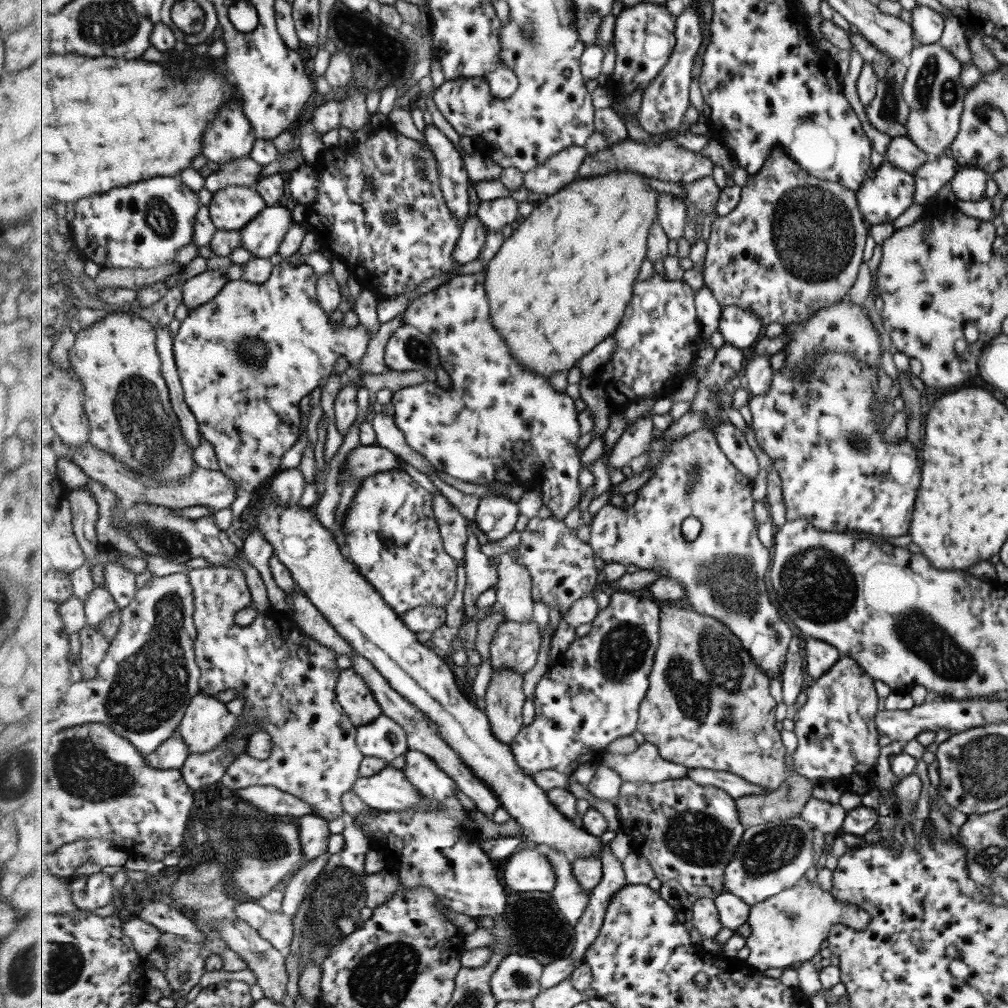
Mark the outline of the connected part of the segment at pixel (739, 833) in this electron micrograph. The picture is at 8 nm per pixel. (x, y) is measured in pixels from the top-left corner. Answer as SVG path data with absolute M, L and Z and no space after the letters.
M685 776L679 779L667 779L655 783L629 781L623 783L621 792L619 796L616 797L613 804L616 807L618 817L620 818L619 830L632 837L632 850L647 857L647 860L651 863L653 870L656 872L656 877L659 878L659 880L662 880L664 883L671 882L671 880L678 880L685 887L685 890L697 899L716 899L719 895L722 895L727 891L725 877L726 868L739 851L739 846L741 845L742 838L744 837L747 828L746 825L742 823L739 812L737 812L735 798L731 797L726 791L723 791L721 788L716 788L716 786L713 785L702 785L696 783L692 778Z

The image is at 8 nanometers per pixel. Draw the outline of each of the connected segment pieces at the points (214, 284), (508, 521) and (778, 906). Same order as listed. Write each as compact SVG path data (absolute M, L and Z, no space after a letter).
M222 269L203 271L183 283L183 303L188 309L211 302L229 283Z
M487 495L481 498L476 523L489 540L497 541L517 530L521 515L518 503L509 497Z
M805 877L793 888L772 896L752 907L748 923L752 926L746 946L750 949L749 964L760 970L769 968L796 968L798 962L809 961L819 952L821 940L825 940L834 926L844 924L861 930L869 915L858 906L838 901L828 890L821 890L817 881L808 882Z

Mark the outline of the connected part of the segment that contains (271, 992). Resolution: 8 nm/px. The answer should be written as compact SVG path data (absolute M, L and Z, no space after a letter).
M225 919L215 923L214 928L217 928L218 932L222 933L223 940L226 940L230 948L237 951L239 956L242 956L247 961L249 969L253 972L256 983L261 988L264 997L269 997L276 1002L279 1001L279 1005L282 1005L287 992L287 984L289 984L289 974L287 974L287 968L285 968L286 951L275 948L271 942L260 935L256 928L241 919L237 919L236 922Z

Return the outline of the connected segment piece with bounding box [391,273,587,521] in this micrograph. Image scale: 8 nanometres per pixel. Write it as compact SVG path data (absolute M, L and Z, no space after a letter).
M480 273L455 275L444 284L441 284L428 293L423 293L409 302L406 308L407 314L405 314L405 319L407 320L404 322L409 326L416 326L421 329L421 332L424 332L427 336L431 337L431 340L439 349L442 368L450 377L451 388L441 388L435 383L426 381L417 386L396 390L391 398L396 423L406 434L407 442L412 448L425 456L433 467L454 478L475 484L495 482L495 472L497 472L501 466L505 465L513 473L513 483L533 482L533 480L538 480L540 483L539 492L542 494L544 505L551 510L553 516L559 518L559 521L566 521L567 514L571 513L571 511L577 507L579 502L581 502L582 488L580 474L583 469L583 460L587 457L587 452L577 451L577 440L581 438L581 426L579 426L579 420L577 420L578 413L577 408L575 408L575 399L573 400L573 398L568 396L565 392L557 392L554 389L554 385L550 383L550 378L541 376L538 372L534 372L534 369L527 368L526 365L521 363L521 360L518 360L518 357L514 356L513 352L510 352L508 343L495 328L493 319L491 319L491 308L485 283L486 275Z

